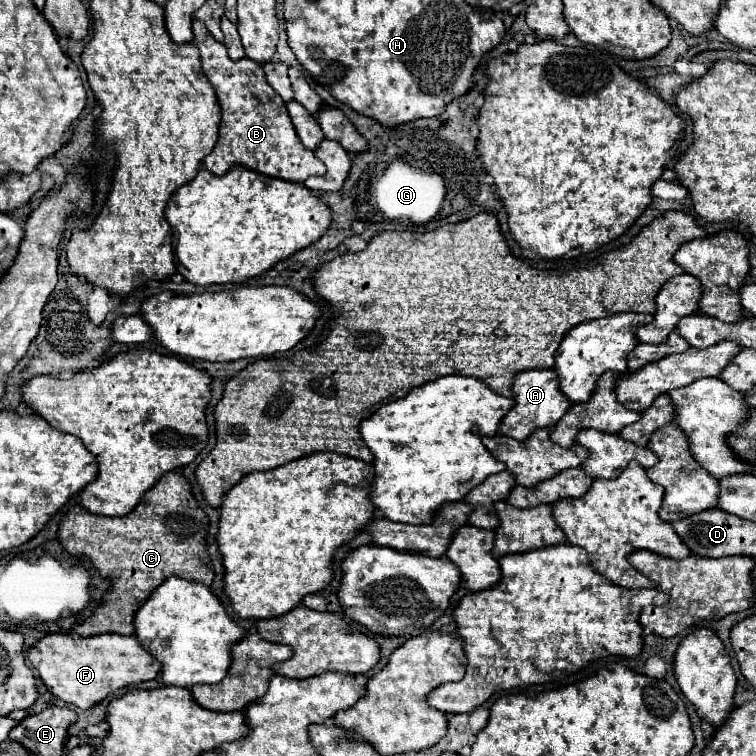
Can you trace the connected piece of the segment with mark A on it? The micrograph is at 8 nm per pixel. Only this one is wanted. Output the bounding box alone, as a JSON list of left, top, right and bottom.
[500,370,572,440]

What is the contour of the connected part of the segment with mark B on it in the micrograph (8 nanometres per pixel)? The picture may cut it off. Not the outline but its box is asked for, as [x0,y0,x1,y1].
[194,20,326,182]

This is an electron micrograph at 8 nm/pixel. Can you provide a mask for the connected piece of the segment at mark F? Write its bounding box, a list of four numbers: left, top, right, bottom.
[28,634,160,710]

